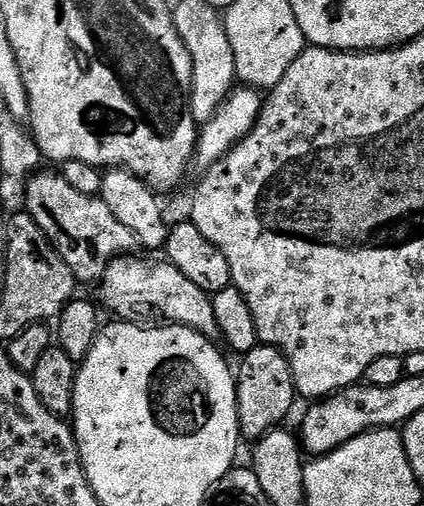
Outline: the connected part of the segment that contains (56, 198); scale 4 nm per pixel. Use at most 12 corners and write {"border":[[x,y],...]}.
{"border":[[38,171],[24,211],[80,283],[138,247],[100,196]]}

